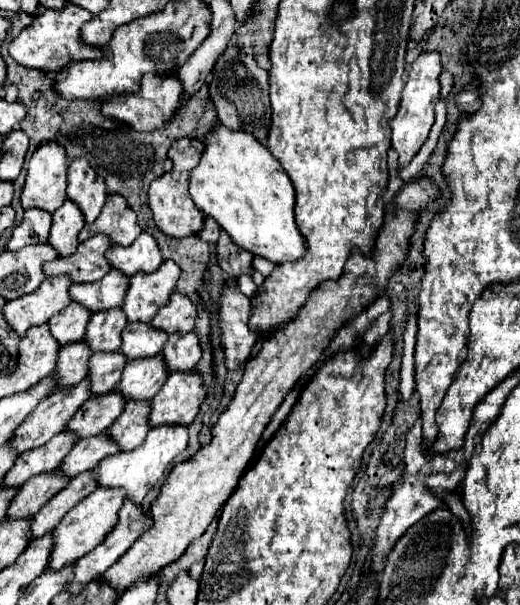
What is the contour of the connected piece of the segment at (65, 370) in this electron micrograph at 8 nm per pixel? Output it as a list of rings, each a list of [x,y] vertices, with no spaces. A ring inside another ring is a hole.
[[[86,341],[68,343],[60,349],[60,363],[56,365],[56,377],[60,379],[60,387],[72,387],[80,383],[88,375],[88,361],[92,357],[92,349]]]

